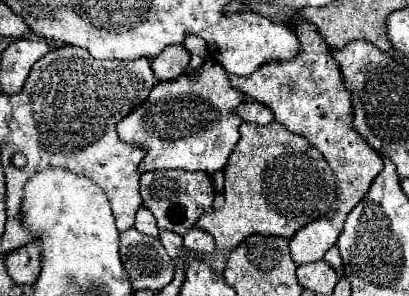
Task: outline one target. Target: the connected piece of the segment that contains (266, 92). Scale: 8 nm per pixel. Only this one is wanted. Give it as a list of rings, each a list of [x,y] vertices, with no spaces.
[[[294,27],[300,39],[302,51],[290,63],[266,63],[254,75],[238,79],[238,75],[228,75],[234,87],[246,93],[248,99],[256,99],[272,109],[274,119],[286,125],[292,133],[306,137],[328,161],[332,175],[336,179],[336,211],[332,219],[316,219],[306,227],[298,229],[290,241],[290,253],[296,265],[306,265],[324,257],[324,253],[338,241],[348,213],[370,189],[372,179],[382,171],[380,155],[362,141],[352,129],[352,103],[350,93],[342,87],[342,75],[338,75],[338,65],[330,59],[330,49],[318,43],[314,27]]]

